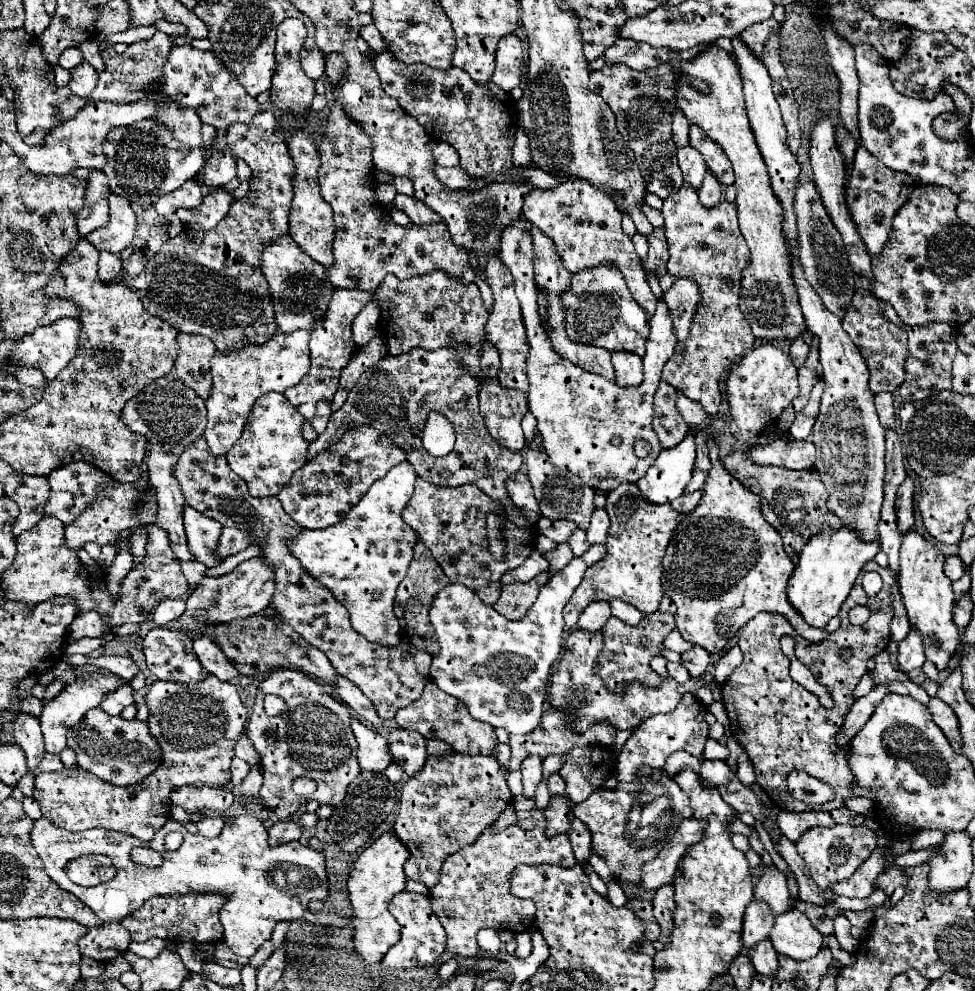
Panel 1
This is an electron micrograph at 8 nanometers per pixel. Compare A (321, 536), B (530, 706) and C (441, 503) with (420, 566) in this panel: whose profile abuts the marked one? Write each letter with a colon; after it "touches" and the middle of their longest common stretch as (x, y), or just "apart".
A: touches (397, 588)
B: touches (431, 622)
C: touches (435, 559)

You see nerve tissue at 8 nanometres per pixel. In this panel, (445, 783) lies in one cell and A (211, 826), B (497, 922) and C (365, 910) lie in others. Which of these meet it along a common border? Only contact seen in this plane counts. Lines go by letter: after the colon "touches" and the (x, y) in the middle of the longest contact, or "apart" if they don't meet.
A: apart
B: touches (454, 852)
C: touches (407, 851)

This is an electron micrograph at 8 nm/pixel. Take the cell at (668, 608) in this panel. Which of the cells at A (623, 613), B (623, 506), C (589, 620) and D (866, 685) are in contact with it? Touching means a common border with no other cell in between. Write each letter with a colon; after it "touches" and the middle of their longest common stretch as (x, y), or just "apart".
A: touches (627, 623)
B: touches (656, 609)
C: touches (605, 624)
D: apart

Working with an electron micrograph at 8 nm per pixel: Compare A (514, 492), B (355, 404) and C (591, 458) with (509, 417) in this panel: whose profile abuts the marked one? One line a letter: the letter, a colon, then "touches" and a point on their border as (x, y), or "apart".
A: apart
B: touches (487, 428)
C: touches (527, 401)

